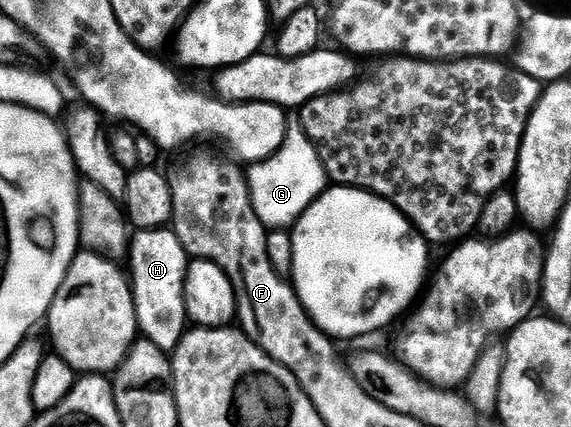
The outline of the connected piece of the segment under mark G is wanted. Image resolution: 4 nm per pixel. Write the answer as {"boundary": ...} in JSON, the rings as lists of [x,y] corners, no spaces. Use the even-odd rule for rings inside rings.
{"boundary":[[[298,120],[289,121],[288,134],[278,152],[271,154],[264,162],[251,163],[247,167],[246,177],[252,207],[266,228],[291,227],[326,189],[322,160],[315,144],[306,136],[304,125]]]}

